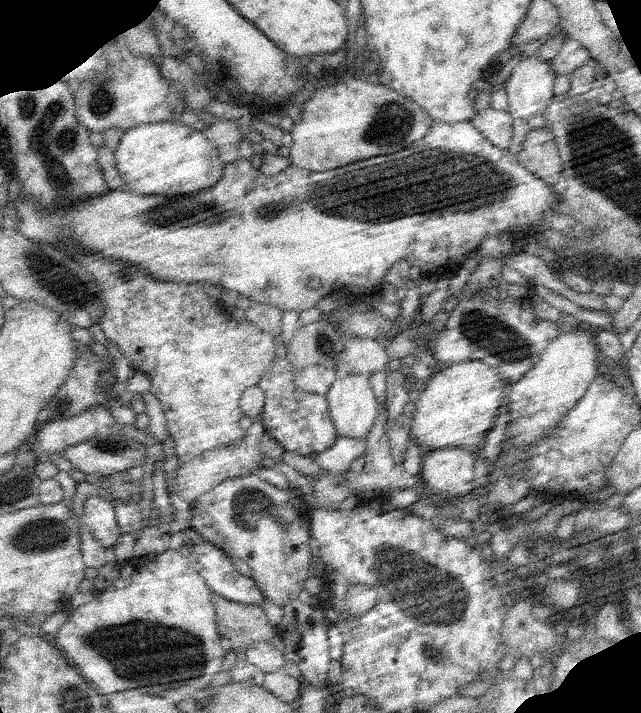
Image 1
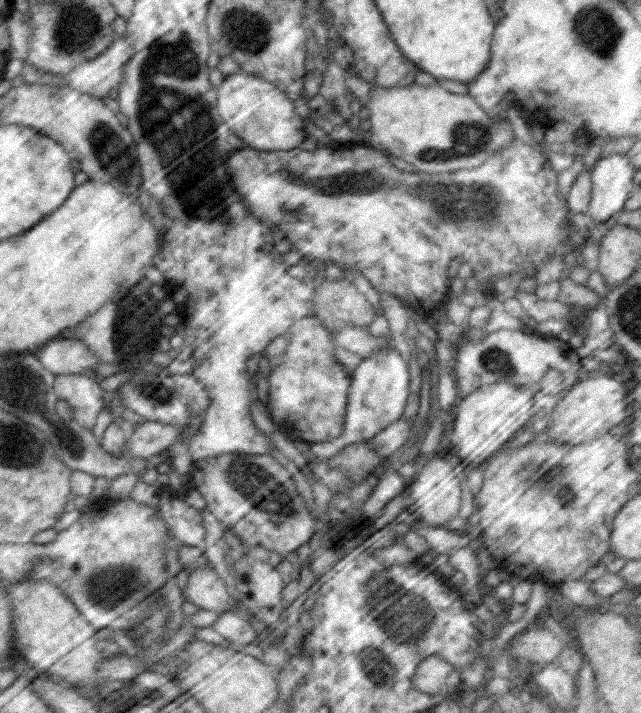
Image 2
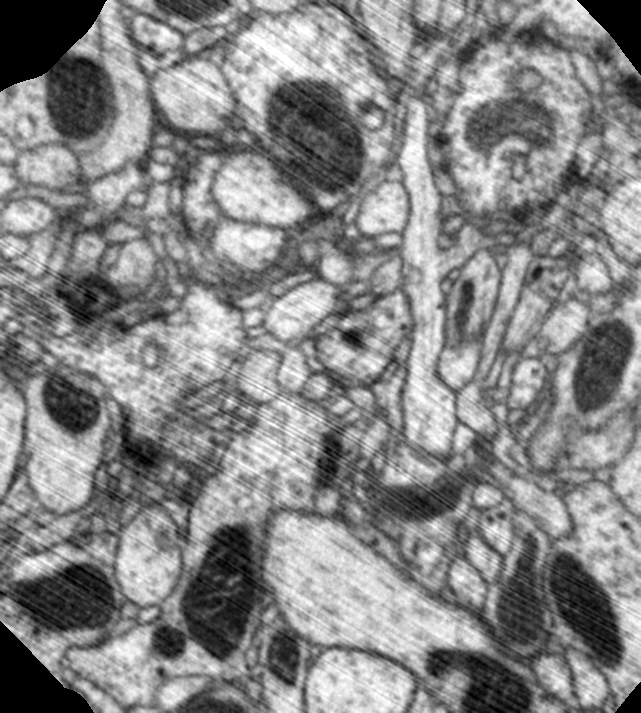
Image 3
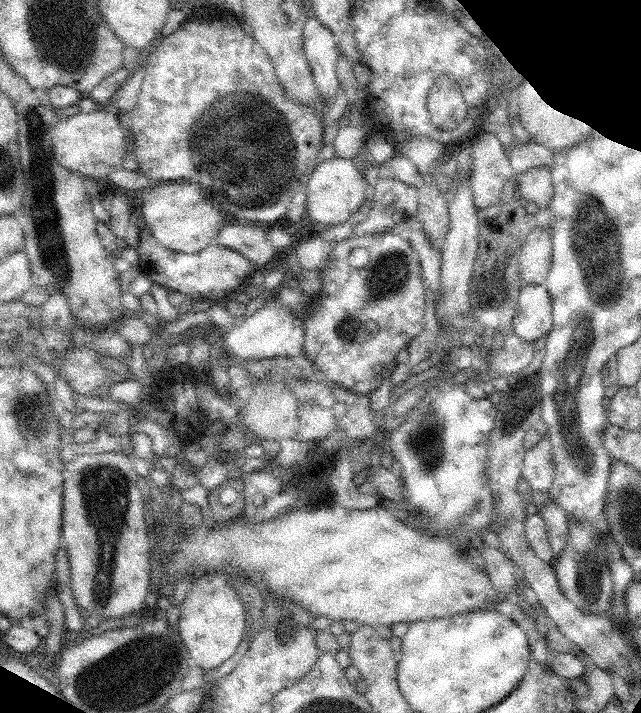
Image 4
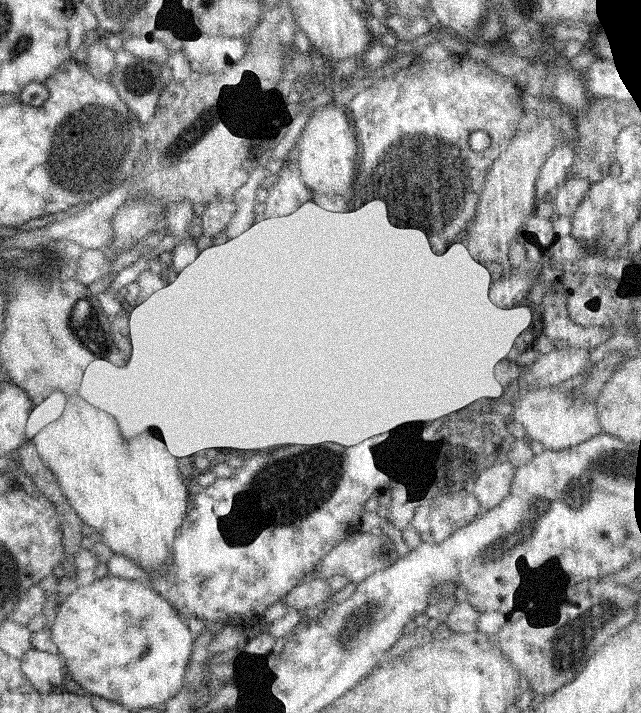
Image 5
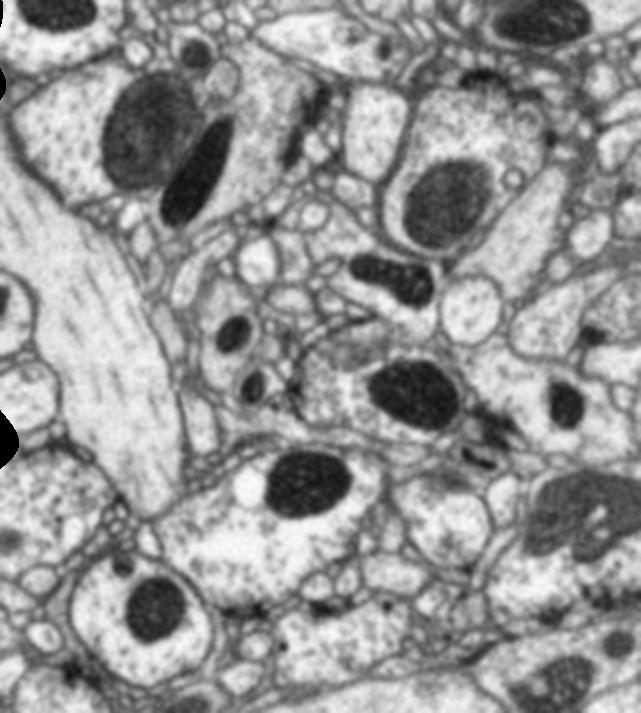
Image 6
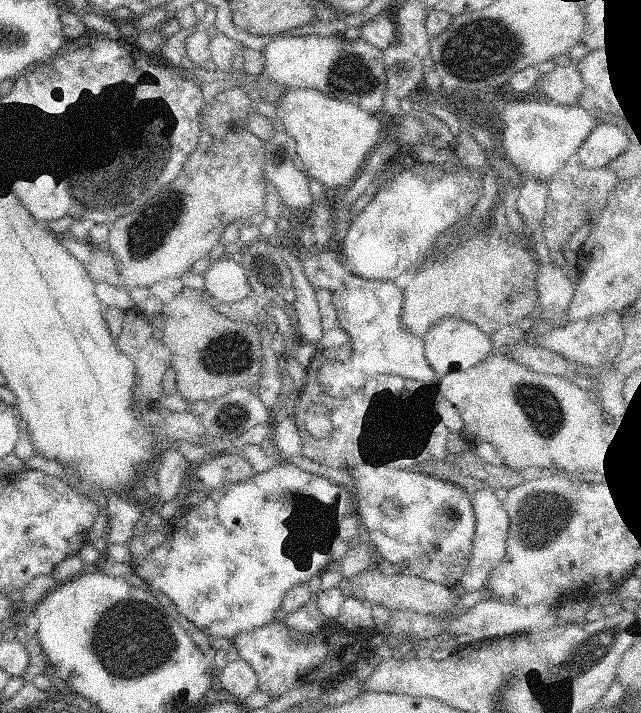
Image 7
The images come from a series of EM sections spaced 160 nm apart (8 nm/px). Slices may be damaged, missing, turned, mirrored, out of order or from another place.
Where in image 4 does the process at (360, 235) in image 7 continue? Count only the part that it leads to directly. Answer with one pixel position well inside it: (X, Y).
(209, 112)

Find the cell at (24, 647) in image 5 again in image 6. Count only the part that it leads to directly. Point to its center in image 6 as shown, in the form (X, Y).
(11, 598)

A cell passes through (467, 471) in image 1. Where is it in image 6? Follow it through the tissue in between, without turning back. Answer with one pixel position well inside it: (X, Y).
(470, 311)

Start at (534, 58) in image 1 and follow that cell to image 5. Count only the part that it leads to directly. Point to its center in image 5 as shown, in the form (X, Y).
(204, 54)

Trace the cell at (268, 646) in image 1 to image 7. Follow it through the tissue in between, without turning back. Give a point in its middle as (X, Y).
(490, 526)

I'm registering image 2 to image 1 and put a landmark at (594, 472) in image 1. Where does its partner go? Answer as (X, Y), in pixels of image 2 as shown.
(567, 540)

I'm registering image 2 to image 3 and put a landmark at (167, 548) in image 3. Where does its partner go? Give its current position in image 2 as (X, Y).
(250, 124)

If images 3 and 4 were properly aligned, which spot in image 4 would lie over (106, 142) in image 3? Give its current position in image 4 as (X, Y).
(51, 217)

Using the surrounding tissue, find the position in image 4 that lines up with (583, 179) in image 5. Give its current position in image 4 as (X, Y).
(330, 14)

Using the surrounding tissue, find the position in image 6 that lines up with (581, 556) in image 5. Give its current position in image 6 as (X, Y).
(590, 585)

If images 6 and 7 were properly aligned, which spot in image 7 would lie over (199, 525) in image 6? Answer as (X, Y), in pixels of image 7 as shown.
(175, 550)

